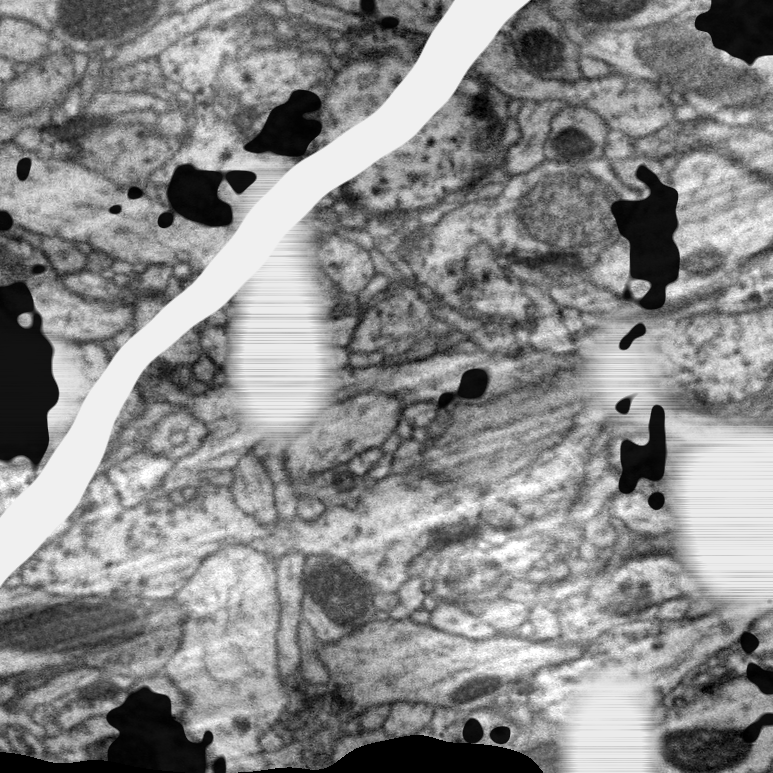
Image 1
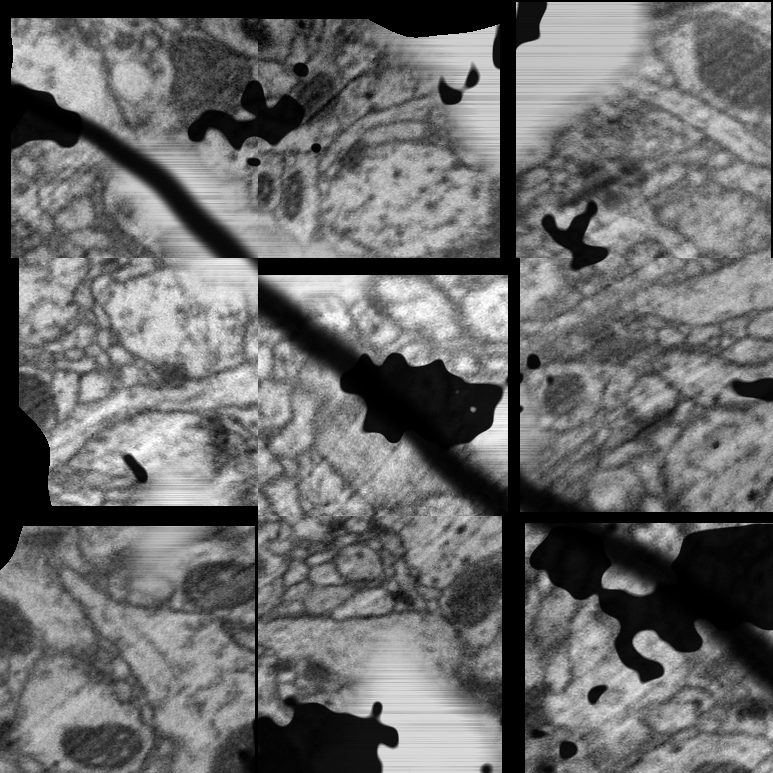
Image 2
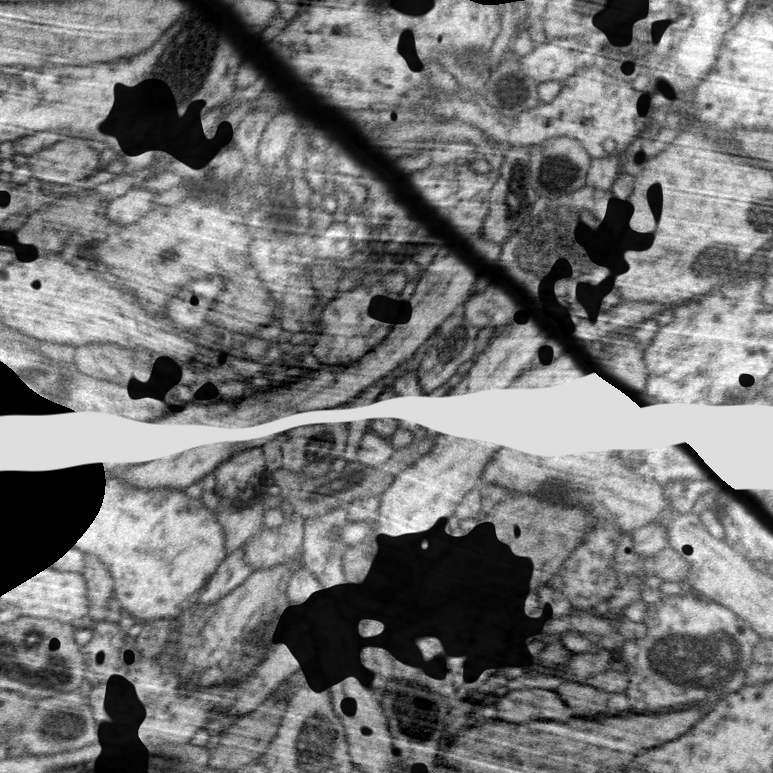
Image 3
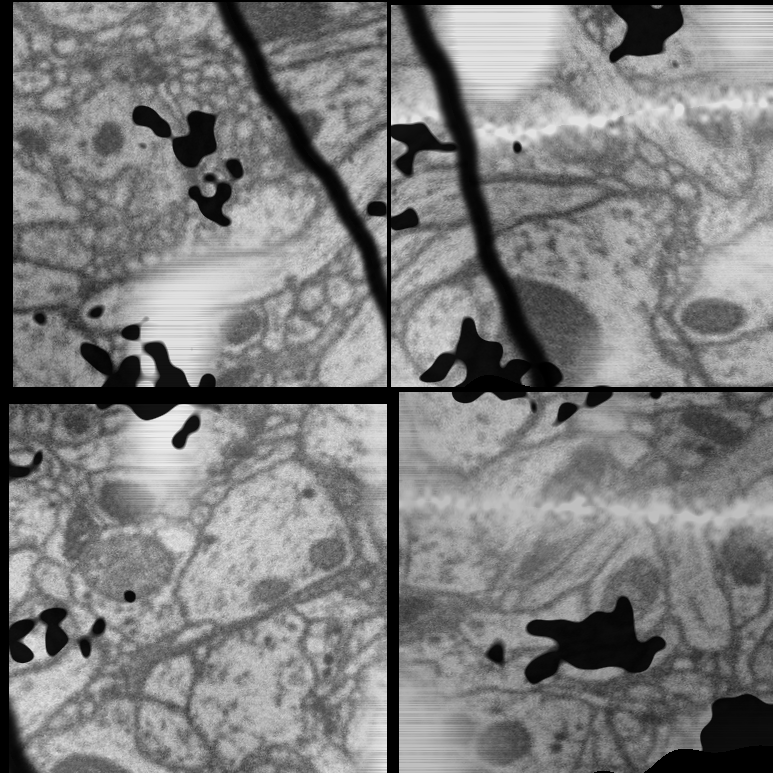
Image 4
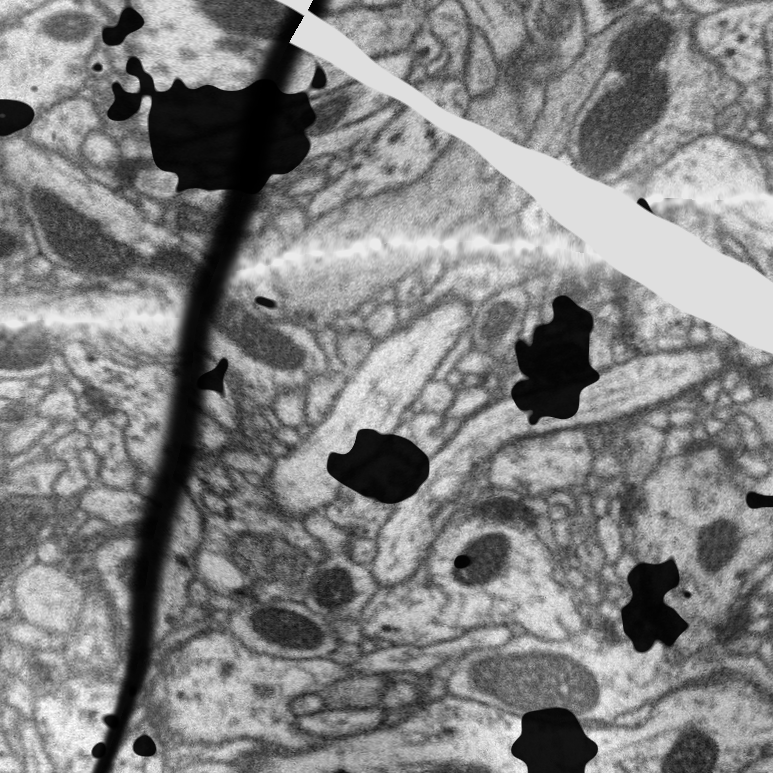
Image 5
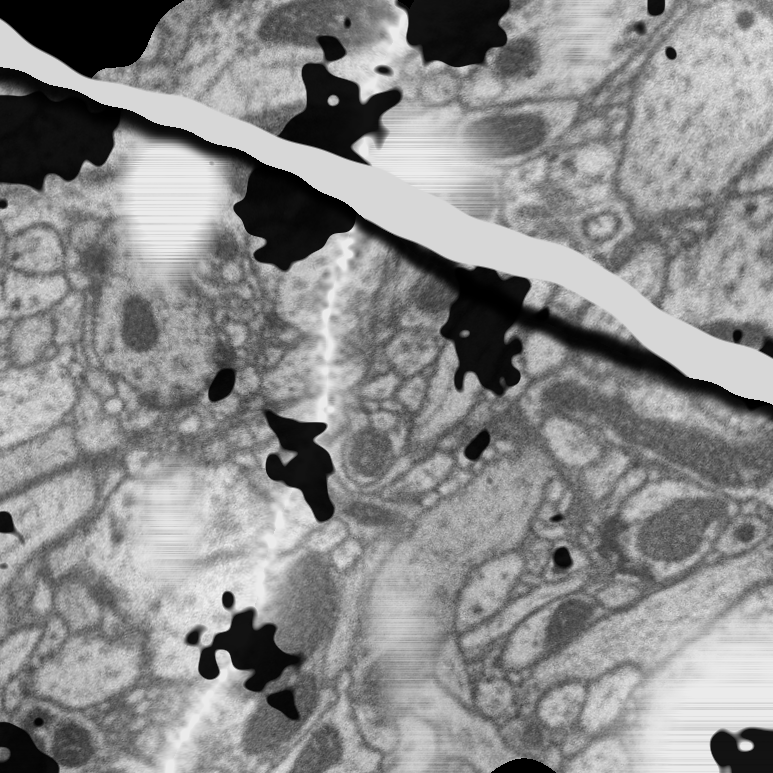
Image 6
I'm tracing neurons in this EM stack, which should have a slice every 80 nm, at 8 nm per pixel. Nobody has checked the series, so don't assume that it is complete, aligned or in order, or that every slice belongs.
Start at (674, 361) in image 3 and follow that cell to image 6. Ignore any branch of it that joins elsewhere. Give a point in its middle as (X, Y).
(724, 313)

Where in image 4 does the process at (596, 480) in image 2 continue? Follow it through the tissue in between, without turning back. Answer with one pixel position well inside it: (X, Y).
(596, 414)

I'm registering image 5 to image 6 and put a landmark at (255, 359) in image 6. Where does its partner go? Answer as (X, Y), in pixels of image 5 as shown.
(589, 491)

